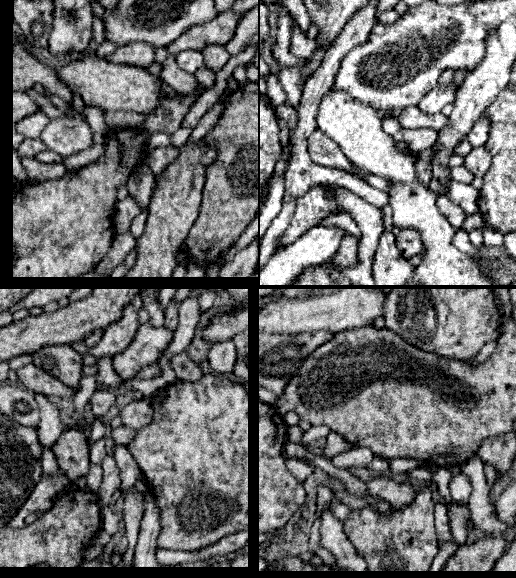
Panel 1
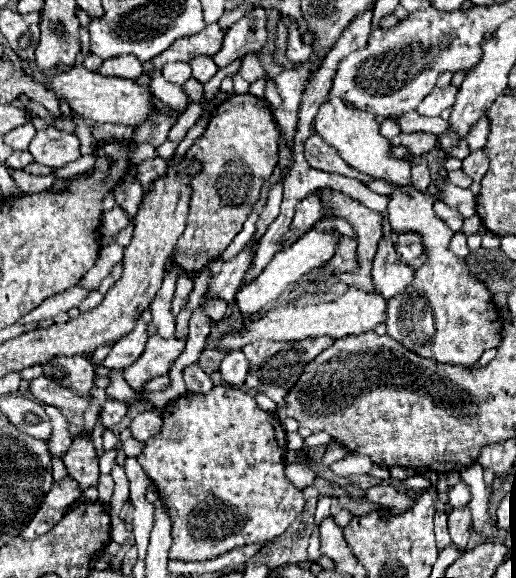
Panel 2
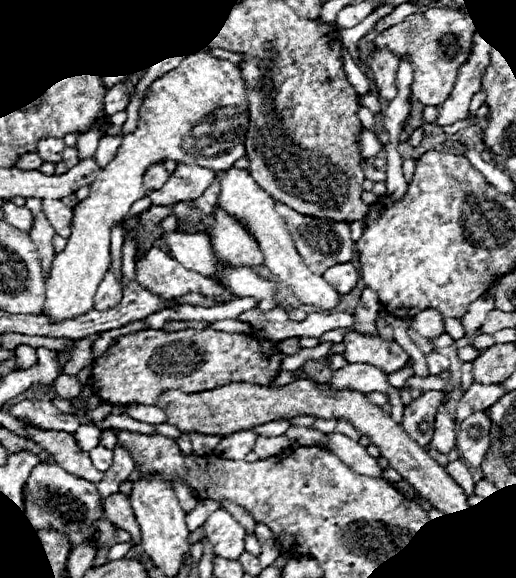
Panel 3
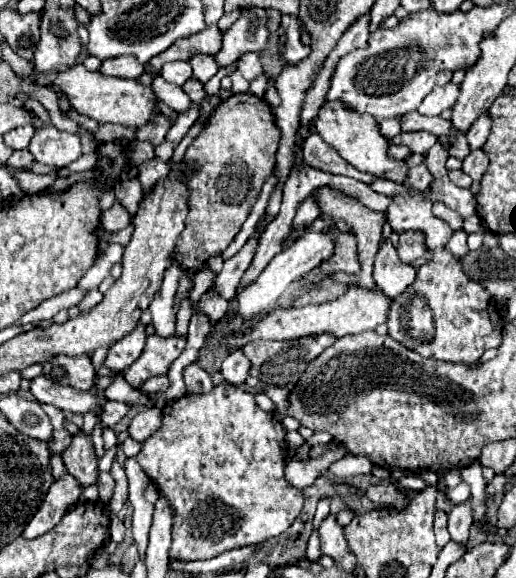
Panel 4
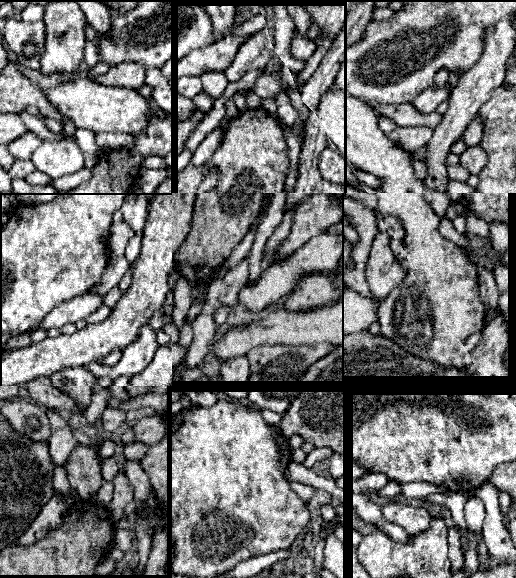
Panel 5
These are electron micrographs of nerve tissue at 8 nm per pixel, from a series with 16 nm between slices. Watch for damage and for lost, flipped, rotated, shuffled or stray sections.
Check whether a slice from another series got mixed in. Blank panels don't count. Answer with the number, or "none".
none

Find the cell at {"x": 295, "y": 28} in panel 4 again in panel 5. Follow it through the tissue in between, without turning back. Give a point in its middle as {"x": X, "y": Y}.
{"x": 303, "y": 49}

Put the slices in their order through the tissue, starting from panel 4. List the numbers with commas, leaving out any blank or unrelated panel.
4, 2, 1, 5, 3

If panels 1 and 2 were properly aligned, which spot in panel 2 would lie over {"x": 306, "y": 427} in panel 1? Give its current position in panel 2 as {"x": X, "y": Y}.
{"x": 306, "y": 434}

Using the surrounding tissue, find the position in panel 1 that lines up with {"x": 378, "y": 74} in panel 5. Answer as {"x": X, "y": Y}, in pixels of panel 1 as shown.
{"x": 383, "y": 77}

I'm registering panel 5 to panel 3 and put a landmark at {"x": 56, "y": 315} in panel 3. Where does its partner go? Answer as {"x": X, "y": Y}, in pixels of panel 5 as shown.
{"x": 326, "y": 94}

